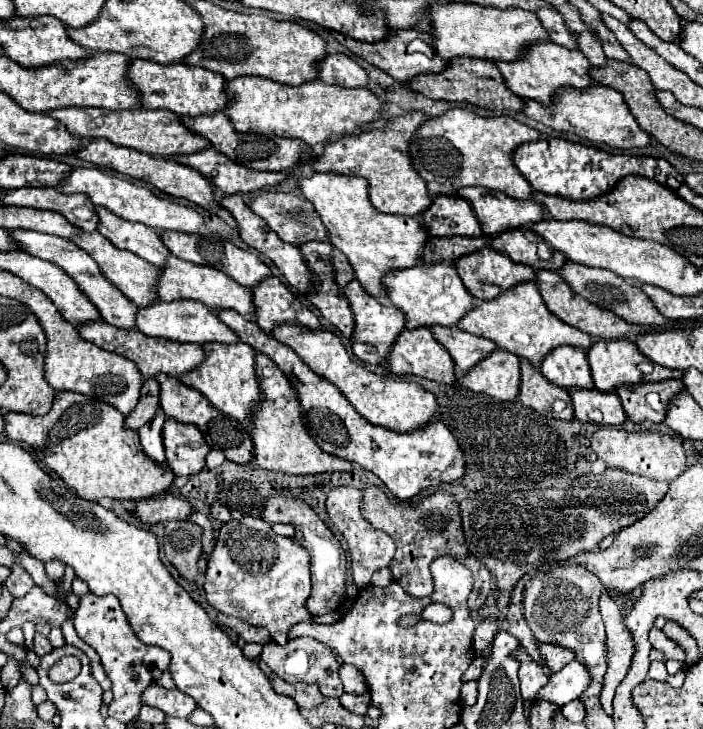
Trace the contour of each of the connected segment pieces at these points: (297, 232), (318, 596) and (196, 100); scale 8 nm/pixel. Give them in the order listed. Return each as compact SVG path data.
M265 191L259 193L257 197L251 199L249 207L267 221L267 225L285 241L291 245L303 245L309 241L327 241L327 227L319 219L313 203L309 203L305 197L295 195L295 193L273 193Z
M273 497L265 499L263 517L273 523L289 523L295 527L293 541L301 543L311 555L311 595L305 601L305 607L311 615L325 615L331 611L337 611L345 599L347 599L347 563L345 563L345 551L339 543L339 539L329 531L329 527L317 517L317 513L299 499L289 497Z
M135 59L129 65L127 73L129 81L139 89L141 101L145 109L167 109L177 115L211 115L217 111L225 111L231 103L231 95L227 93L227 81L221 73L205 71L197 65L159 65L143 59Z

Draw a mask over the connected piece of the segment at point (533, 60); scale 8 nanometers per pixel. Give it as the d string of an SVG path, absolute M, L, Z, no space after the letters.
M537 43L535 51L525 55L525 59L519 59L517 63L497 63L497 67L503 73L505 85L513 93L517 93L519 97L533 99L545 107L549 107L553 103L555 95L565 87L583 91L589 85L593 85L593 87L601 85L601 83L593 81L593 77L591 77L593 65L589 63L589 59L585 59L585 55L581 55L581 51L571 51L571 49L555 45L555 43Z

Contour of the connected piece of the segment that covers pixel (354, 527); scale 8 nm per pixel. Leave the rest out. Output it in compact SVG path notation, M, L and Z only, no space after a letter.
M335 487L335 489L329 491L327 503L325 503L329 519L333 521L333 525L337 527L337 531L343 535L343 539L349 545L351 575L353 575L353 581L355 581L357 587L369 585L371 575L377 569L381 569L381 567L389 567L389 563L391 563L391 559L395 555L395 543L393 543L393 539L387 533L373 529L371 523L363 519L361 507L359 507L361 499L363 499L363 493L359 489L353 489L353 487Z

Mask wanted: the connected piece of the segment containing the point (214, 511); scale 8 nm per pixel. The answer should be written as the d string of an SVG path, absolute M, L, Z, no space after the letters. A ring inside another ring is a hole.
M213 503L213 505L211 505L211 515L213 515L213 519L217 519L217 521L221 521L221 523L231 521L230 508L221 503Z

